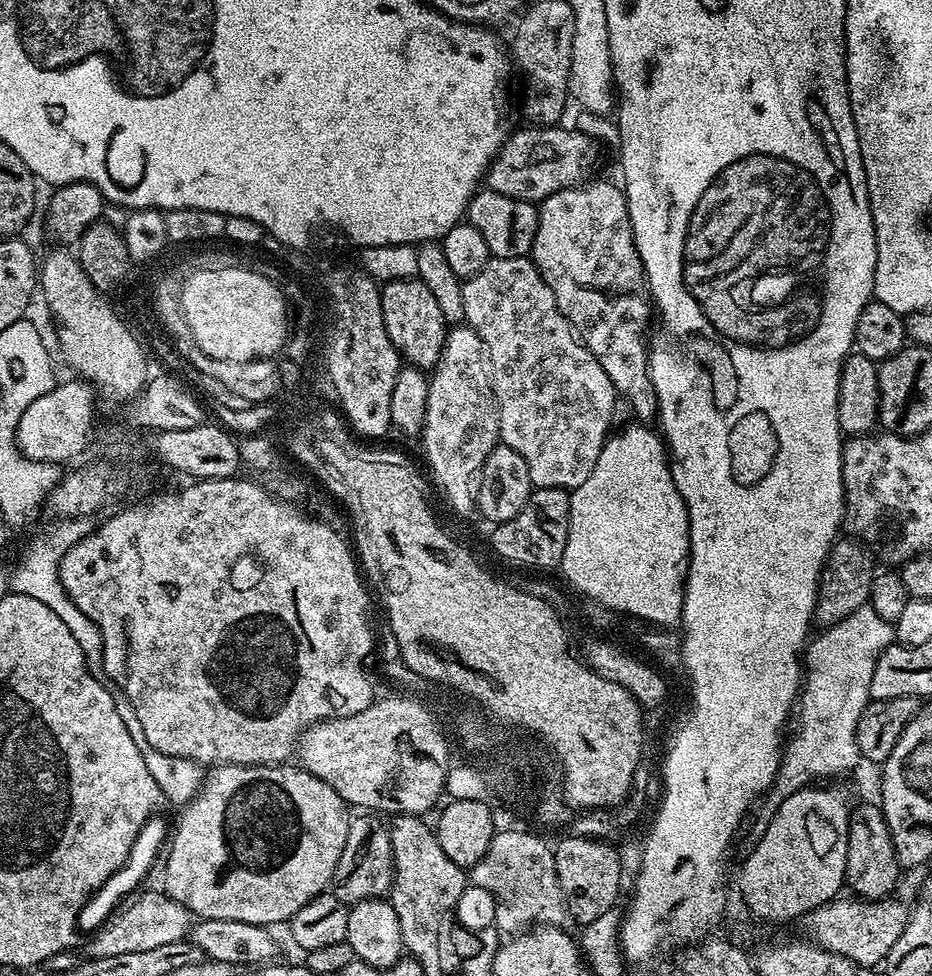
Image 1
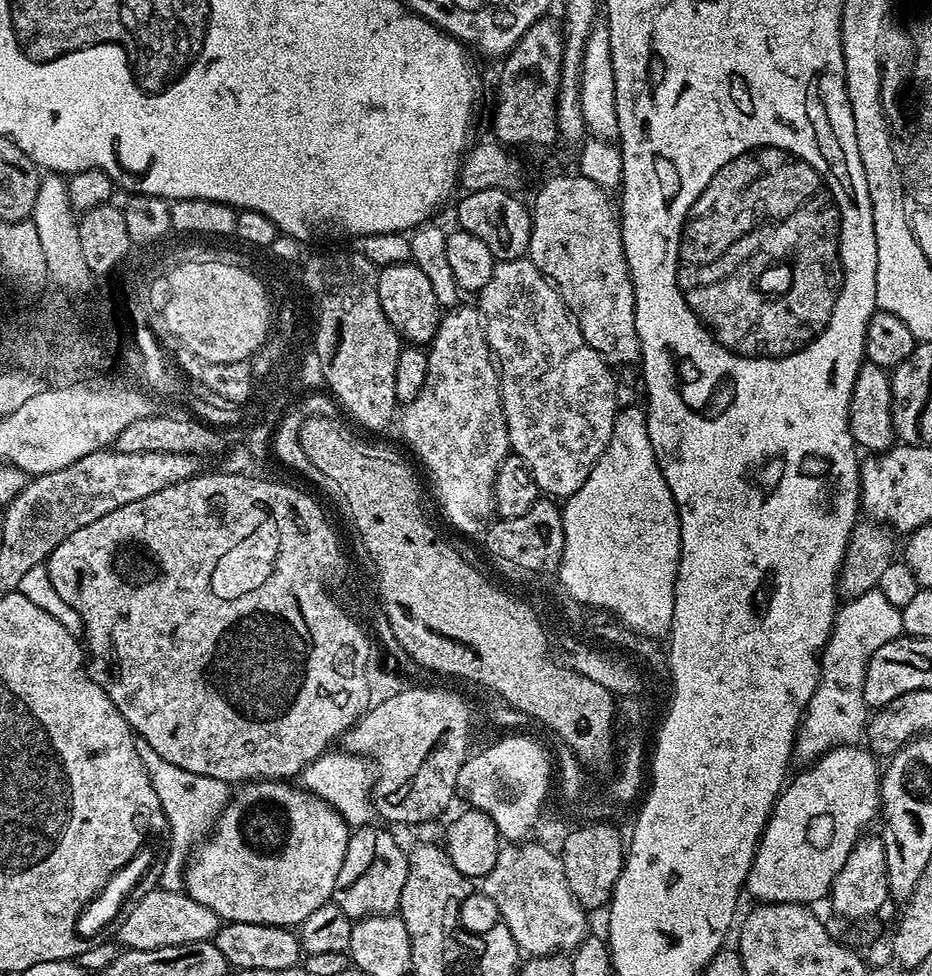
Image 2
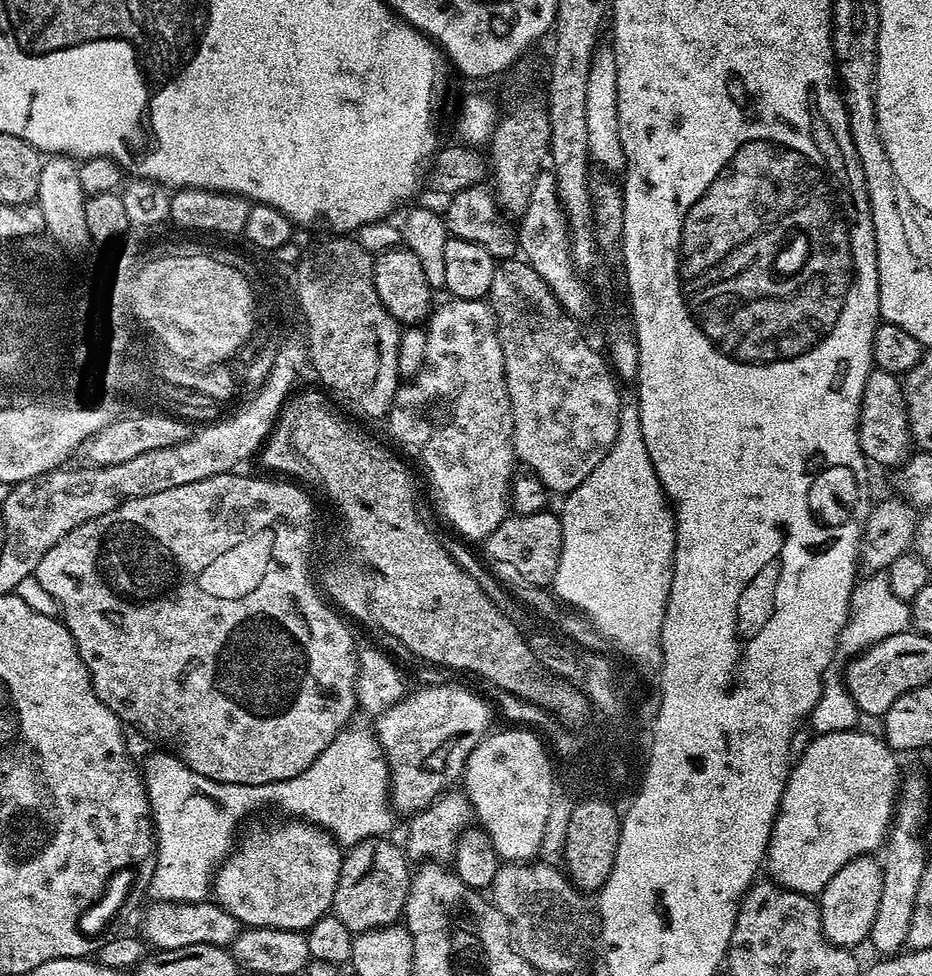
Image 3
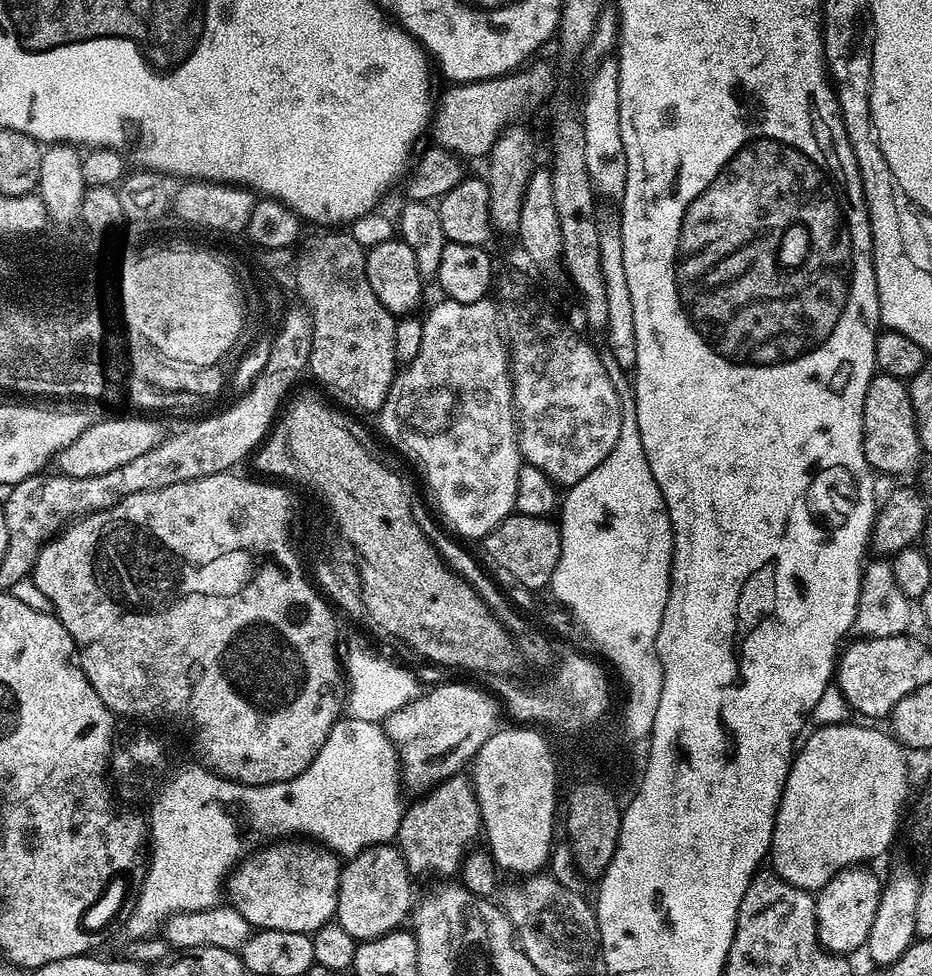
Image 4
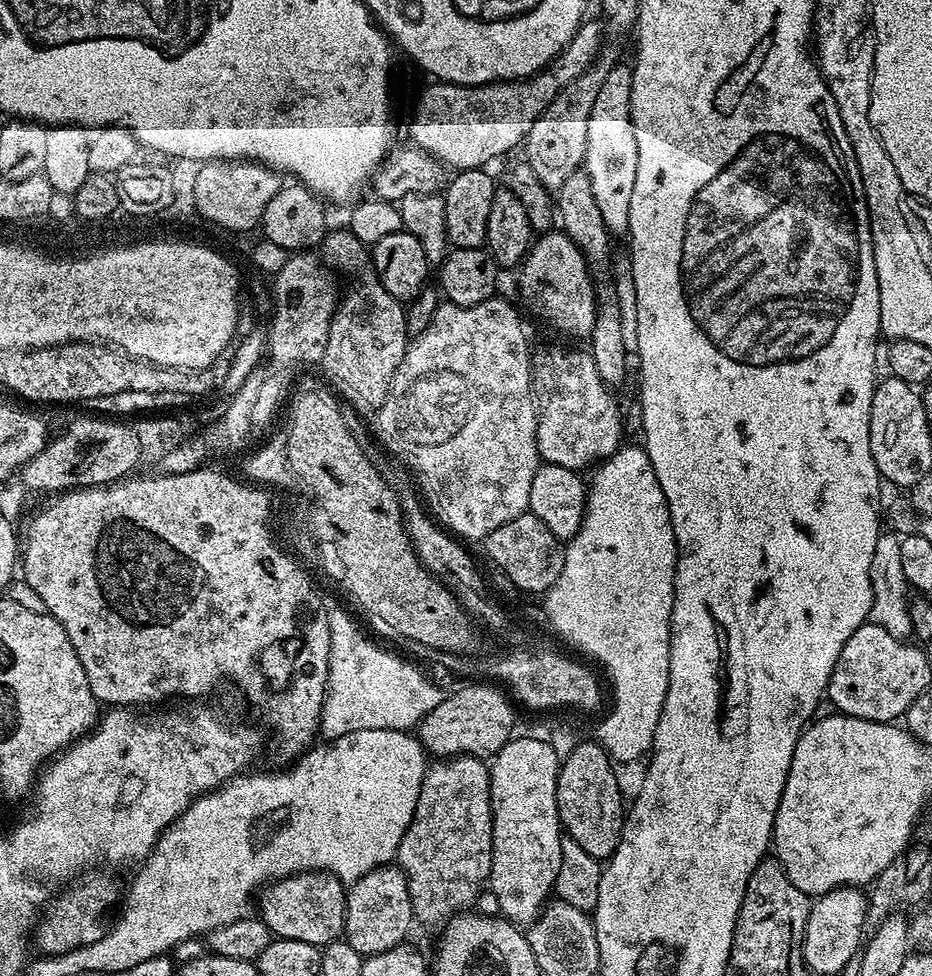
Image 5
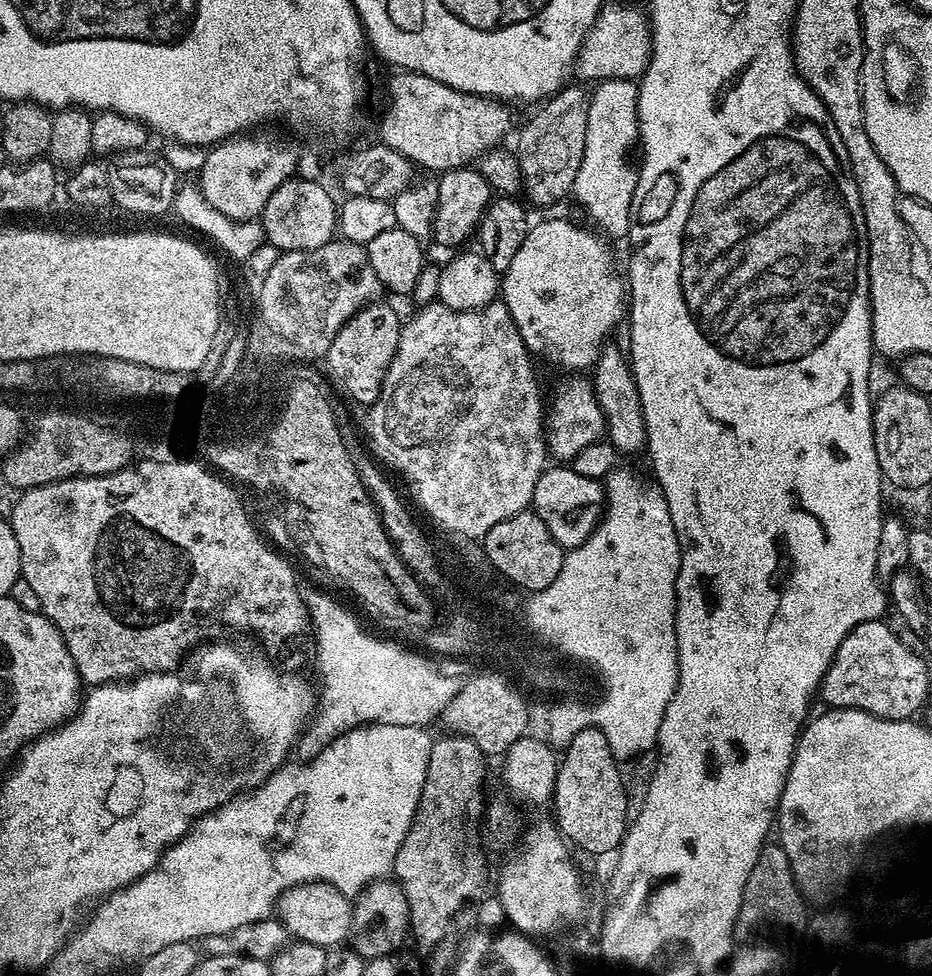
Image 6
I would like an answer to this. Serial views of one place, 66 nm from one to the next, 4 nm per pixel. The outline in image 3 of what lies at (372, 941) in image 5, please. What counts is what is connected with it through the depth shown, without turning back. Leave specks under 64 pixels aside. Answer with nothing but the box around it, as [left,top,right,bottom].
[332,836,410,934]

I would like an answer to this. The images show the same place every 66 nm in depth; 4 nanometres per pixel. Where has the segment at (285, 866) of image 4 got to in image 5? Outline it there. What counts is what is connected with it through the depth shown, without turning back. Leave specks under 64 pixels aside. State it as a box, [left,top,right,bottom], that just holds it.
[258,872,345,946]

